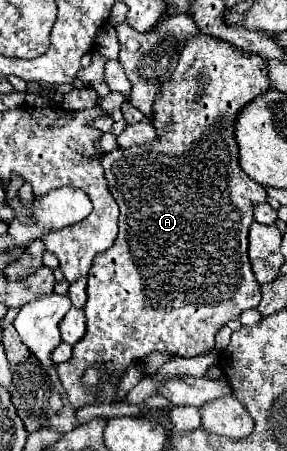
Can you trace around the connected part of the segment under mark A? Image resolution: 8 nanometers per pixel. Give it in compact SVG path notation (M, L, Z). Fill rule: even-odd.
M198 34L194 38L190 38L186 42L186 48L182 48L180 52L180 60L178 60L178 66L176 70L172 72L170 80L160 86L156 98L154 98L154 108L152 108L152 126L156 128L156 138L150 142L150 144L144 144L144 146L132 146L128 150L112 150L108 154L104 154L100 158L100 164L106 172L106 180L108 180L108 190L110 194L114 196L118 208L120 208L120 216L118 216L118 238L114 242L112 248L100 252L98 256L94 256L94 262L92 262L92 268L88 272L88 302L84 306L84 314L86 314L86 334L84 338L74 346L74 358L70 362L64 362L64 364L58 364L56 370L58 370L58 378L64 386L64 392L70 400L70 404L74 404L74 408L82 408L82 406L88 406L88 404L94 404L98 400L96 392L82 384L82 374L84 370L90 366L90 364L100 364L104 360L108 360L106 364L114 366L116 372L124 372L134 360L142 360L146 358L148 354L152 352L168 352L168 354L174 354L174 356L182 356L182 358L194 358L194 356L200 356L200 354L206 354L210 350L214 350L214 338L216 334L220 332L220 328L230 322L230 320L236 320L244 310L250 310L250 308L256 308L262 300L262 294L260 294L260 284L252 272L252 266L250 266L250 260L248 260L248 230L254 222L254 206L260 206L260 204L266 204L268 200L268 194L264 190L264 186L258 186L256 180L248 178L246 172L240 168L238 164L238 144L236 144L236 136L234 136L234 124L238 120L238 114L242 112L242 108L246 104L250 104L254 98L258 98L260 94L268 92L270 90L270 76L268 76L268 64L260 58L260 56L254 56L254 54L248 54L248 52L238 52L236 46L228 44L228 42L222 42L218 38L212 38L212 36L204 36L204 34Z

